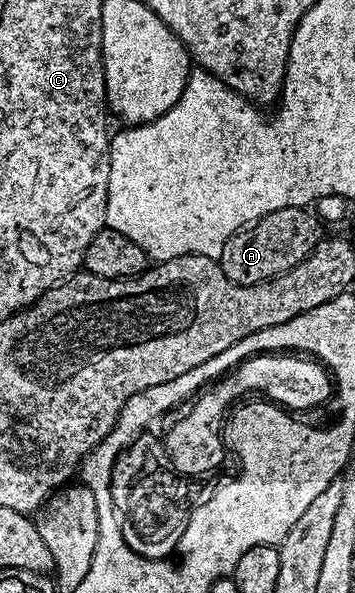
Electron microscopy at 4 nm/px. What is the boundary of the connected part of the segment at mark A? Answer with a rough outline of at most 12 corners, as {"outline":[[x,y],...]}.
{"outline":[[279,208],[225,241],[227,280],[254,286],[323,241],[316,213]]}

